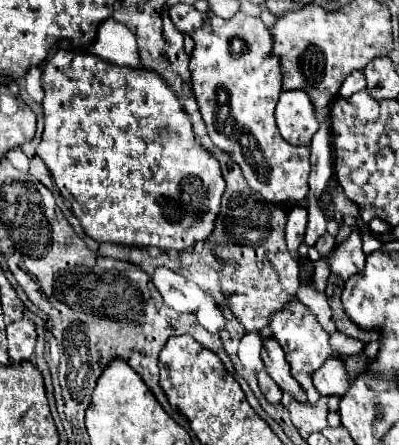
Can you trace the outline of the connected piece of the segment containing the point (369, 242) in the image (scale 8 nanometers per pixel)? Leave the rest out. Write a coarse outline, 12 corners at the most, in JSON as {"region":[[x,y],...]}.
{"region":[[356,218],[362,233],[365,254],[381,248],[381,242],[371,235],[368,226]]}

